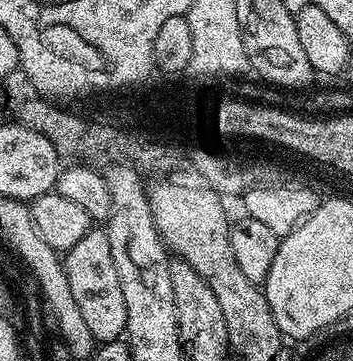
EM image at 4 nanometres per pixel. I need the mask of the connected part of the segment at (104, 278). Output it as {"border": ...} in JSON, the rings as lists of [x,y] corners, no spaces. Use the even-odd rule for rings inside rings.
{"border":[[[92,230],[70,248],[62,257],[65,278],[69,278],[69,290],[73,290],[73,299],[77,310],[89,325],[89,334],[97,342],[120,339],[127,331],[127,311],[125,297],[121,295],[121,278],[117,278],[117,266],[113,262],[113,250],[109,246],[106,231]]]}

